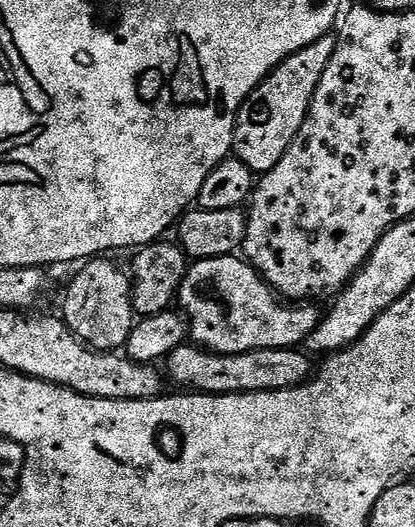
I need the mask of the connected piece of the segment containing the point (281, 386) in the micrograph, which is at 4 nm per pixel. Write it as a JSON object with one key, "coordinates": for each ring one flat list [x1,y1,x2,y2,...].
{"coordinates":[[187,342,166,357,164,372,169,383,171,380,172,383,182,387,179,389,193,390,198,394,223,396,229,392,271,392,284,390,293,384,300,384,310,379,312,364,310,368,309,358,311,357,303,352,298,348,269,348,240,354,222,354,210,352,207,348,200,348]]}

